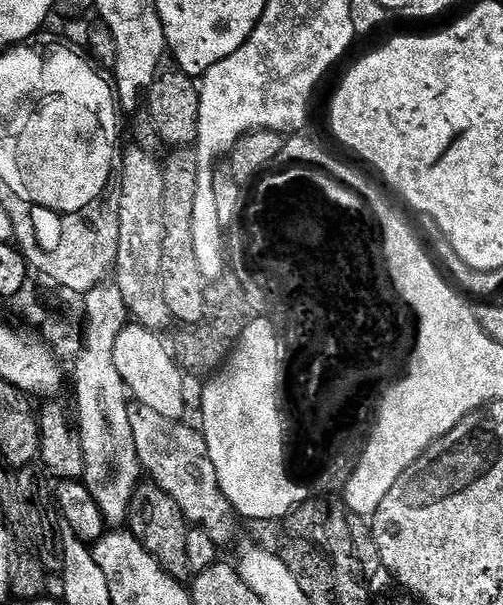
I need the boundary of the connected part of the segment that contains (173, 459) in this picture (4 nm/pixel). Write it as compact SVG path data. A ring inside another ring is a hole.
M135 409L129 414L133 445L137 451L139 466L145 472L146 478L173 499L177 509L192 528L200 527L207 534L204 536L214 543L216 548L223 549L235 535L237 519L229 500L219 488L202 434L196 428L194 431L185 424L186 422L166 419L161 417L161 413L146 409Z

